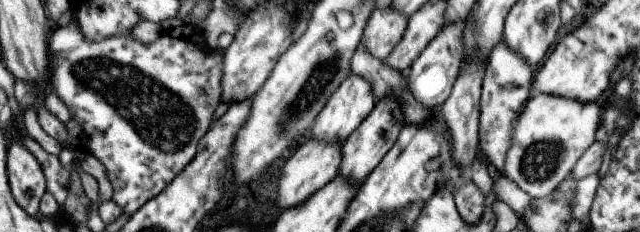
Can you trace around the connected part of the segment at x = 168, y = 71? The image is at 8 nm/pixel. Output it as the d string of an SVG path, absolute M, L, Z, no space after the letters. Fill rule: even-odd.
M72 16L70 25L67 27L58 26L52 33L49 40L49 52L51 54L51 82L50 87L70 109L71 115L85 130L85 149L92 156L100 160L106 168L106 175L113 186L113 199L132 216L137 213L148 201L157 197L173 180L185 172L189 164L197 157L201 140L209 132L214 120L214 112L218 110L220 102L223 102L223 76L225 75L225 50L212 48L206 43L204 32L196 24L184 22L180 27L173 31L164 31L160 36L149 45L140 44L128 35L114 34L112 38L102 42L90 41L82 32L77 19Z

